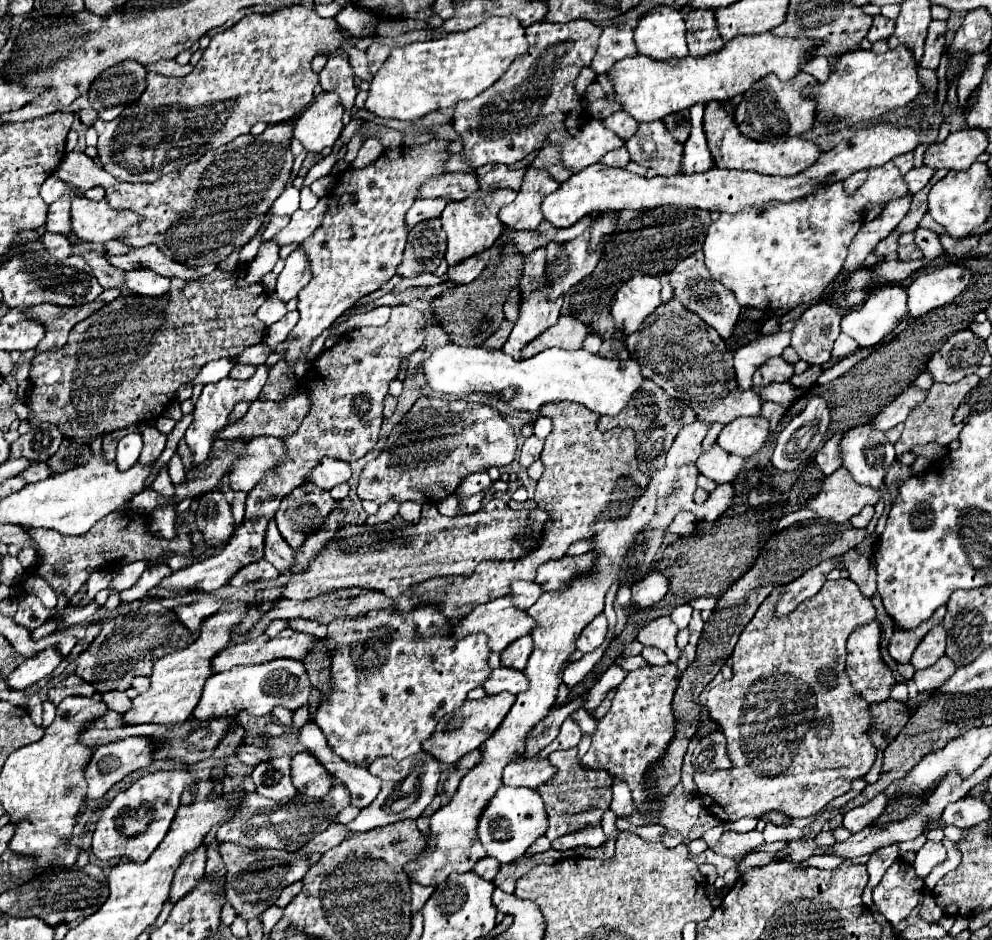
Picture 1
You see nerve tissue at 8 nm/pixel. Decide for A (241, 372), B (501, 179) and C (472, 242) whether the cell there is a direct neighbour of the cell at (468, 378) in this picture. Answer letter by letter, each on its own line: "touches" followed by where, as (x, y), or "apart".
A: apart
B: apart
C: apart

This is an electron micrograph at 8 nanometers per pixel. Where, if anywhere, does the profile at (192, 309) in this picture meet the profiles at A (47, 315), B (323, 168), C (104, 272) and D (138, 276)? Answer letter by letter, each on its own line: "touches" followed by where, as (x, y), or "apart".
A: touches (75, 325)
B: apart
C: touches (127, 295)
D: touches (156, 296)

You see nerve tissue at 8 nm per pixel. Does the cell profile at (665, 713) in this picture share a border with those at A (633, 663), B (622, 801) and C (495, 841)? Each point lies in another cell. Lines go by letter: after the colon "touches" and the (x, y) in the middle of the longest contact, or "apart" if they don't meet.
A: touches (636, 669)
B: touches (627, 785)
C: apart

